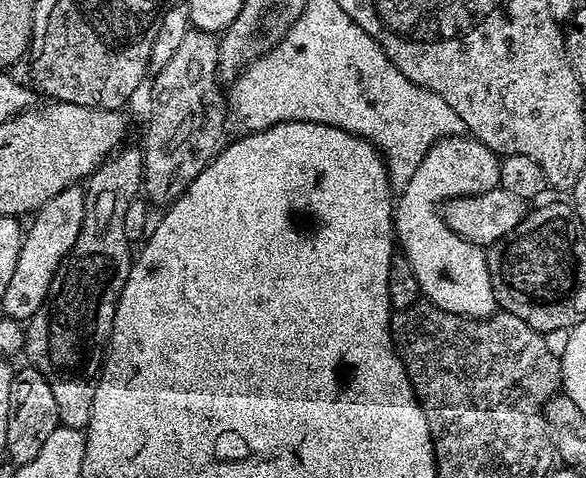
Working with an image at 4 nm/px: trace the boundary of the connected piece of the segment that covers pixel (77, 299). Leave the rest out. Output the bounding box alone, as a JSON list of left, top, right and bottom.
[23,146,143,429]

